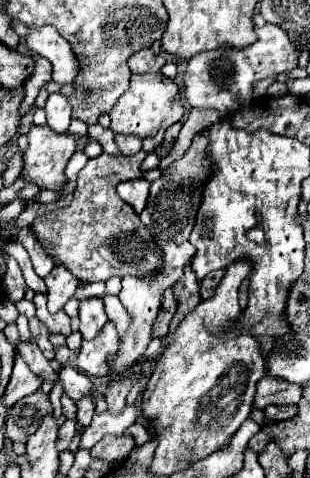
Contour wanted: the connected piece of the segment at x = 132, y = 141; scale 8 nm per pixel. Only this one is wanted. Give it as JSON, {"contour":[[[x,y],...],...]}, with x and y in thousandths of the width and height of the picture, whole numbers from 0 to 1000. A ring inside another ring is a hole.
{"contour":[[[371,282],[371,299],[397,324],[435,324],[455,312],[455,291],[435,282]]]}

